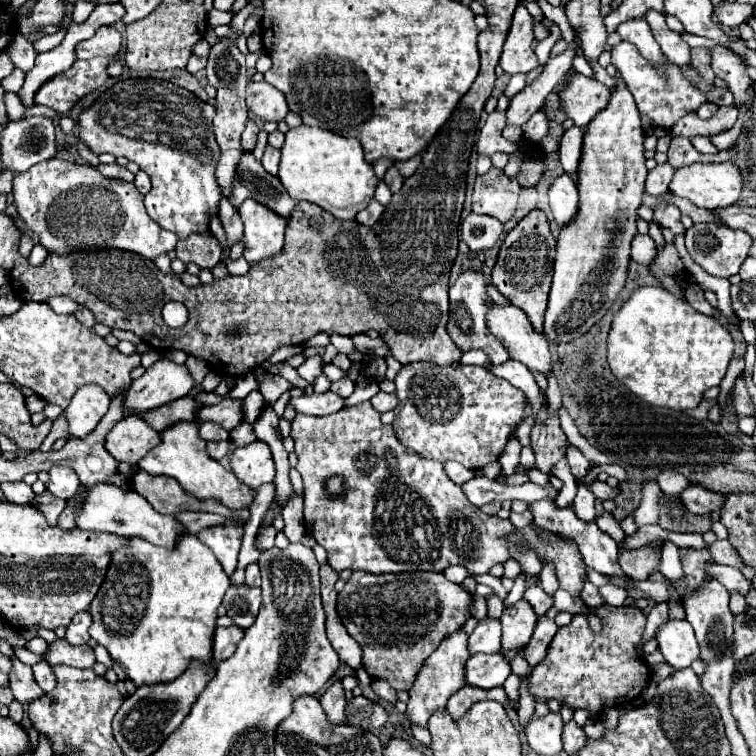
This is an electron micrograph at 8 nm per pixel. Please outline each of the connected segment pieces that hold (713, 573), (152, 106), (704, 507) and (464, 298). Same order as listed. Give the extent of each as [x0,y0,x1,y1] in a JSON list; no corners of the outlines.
[[705,563,751,595],[79,77,223,239],[681,483,725,515],[447,269,507,365]]

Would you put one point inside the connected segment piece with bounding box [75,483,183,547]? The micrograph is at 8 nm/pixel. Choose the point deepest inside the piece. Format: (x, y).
(107, 508)

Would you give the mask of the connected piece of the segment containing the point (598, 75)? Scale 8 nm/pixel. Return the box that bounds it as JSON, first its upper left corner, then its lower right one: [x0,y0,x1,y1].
[589,61,617,88]

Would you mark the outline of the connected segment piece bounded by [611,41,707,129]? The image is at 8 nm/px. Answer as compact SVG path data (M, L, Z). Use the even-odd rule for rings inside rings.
M621 41L619 45L615 45L611 49L611 57L613 57L611 63L617 67L619 75L623 77L631 95L635 97L641 115L649 117L655 125L663 129L671 129L683 115L697 113L697 109L703 103L707 103L707 95L703 95L699 87L691 87L691 83L683 79L683 71L679 71L679 67L671 67L671 63L667 63L665 59L663 63L659 63L659 67L655 67L647 63L643 55L639 55L639 49L635 45L627 41Z

